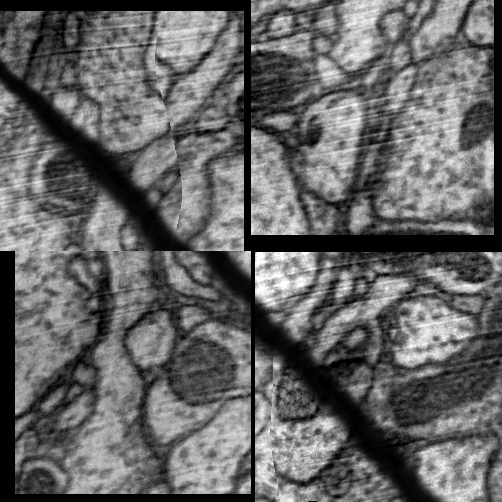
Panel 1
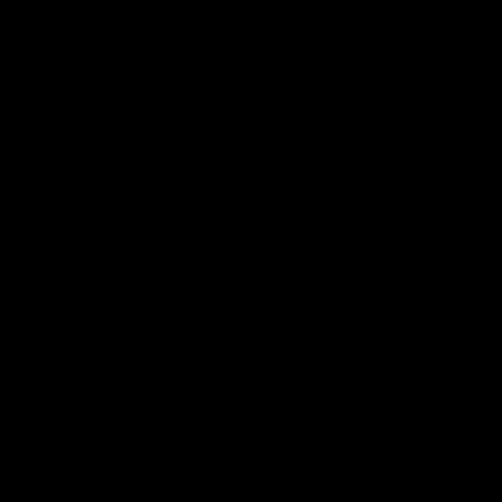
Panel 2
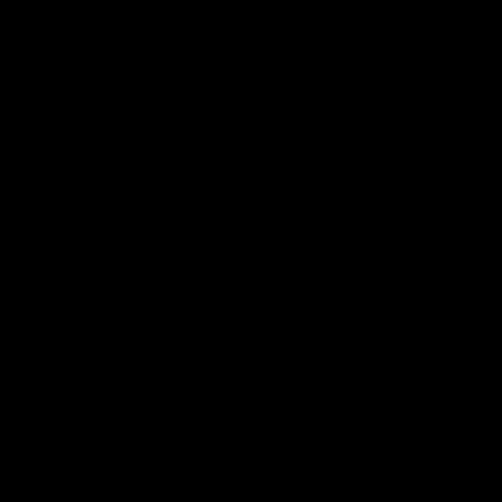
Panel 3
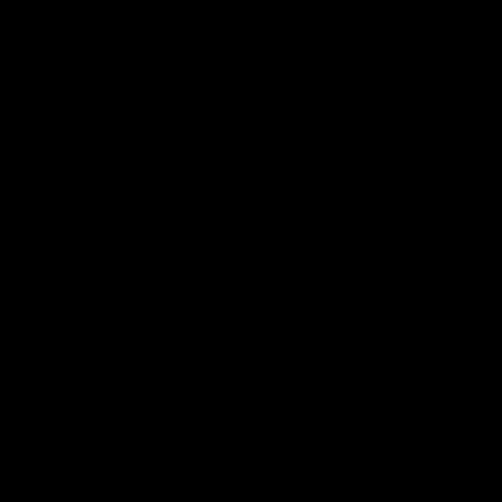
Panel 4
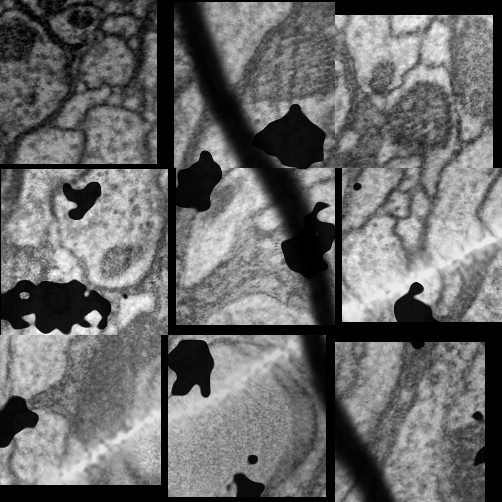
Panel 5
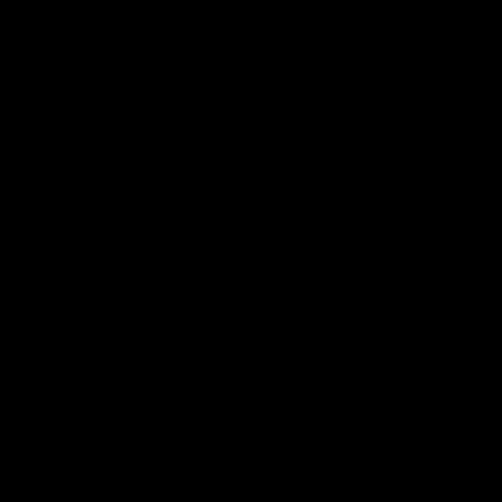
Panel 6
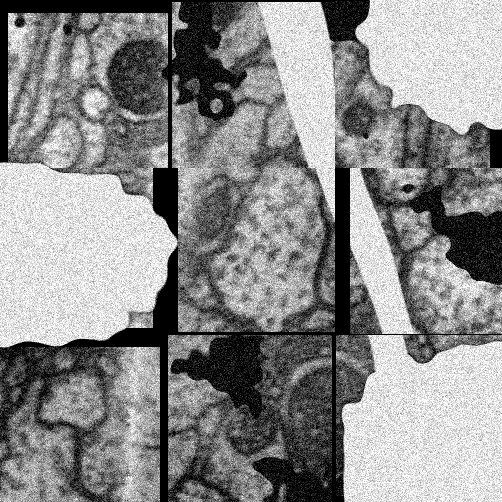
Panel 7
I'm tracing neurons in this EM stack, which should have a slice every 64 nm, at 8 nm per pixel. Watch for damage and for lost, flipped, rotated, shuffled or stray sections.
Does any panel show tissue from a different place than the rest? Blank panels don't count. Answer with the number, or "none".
5

